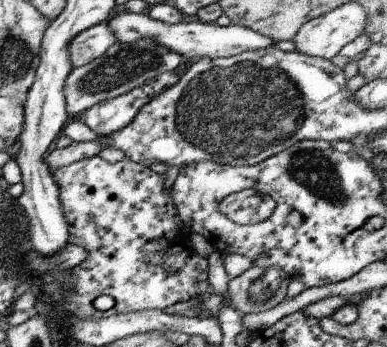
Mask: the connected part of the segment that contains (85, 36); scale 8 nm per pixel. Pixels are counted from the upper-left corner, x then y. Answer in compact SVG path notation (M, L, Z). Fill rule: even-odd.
M98 23L81 31L68 41L67 53L73 68L81 67L101 57L107 48L114 43L114 35L104 23Z

